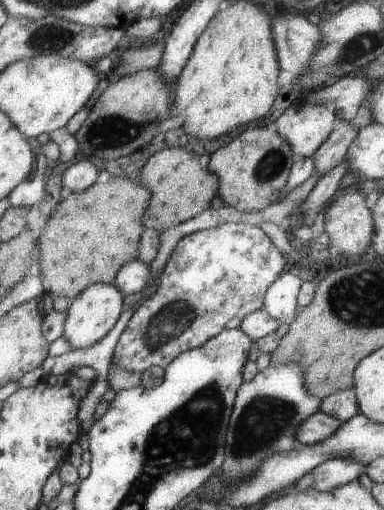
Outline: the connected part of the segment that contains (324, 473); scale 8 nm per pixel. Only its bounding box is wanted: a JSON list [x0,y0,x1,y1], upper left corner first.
[293,458,365,492]

